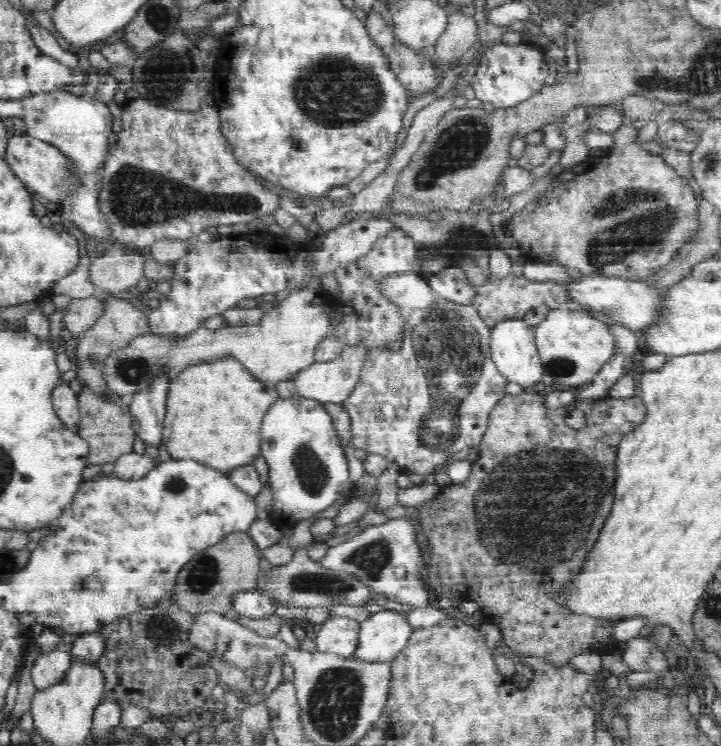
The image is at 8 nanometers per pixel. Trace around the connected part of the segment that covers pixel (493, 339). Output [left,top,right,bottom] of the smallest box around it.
[489,318,545,391]

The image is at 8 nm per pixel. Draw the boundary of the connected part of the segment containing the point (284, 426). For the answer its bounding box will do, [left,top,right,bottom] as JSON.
[260,394,354,531]

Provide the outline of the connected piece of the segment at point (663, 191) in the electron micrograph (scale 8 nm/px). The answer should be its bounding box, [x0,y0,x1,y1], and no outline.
[506,125,699,281]

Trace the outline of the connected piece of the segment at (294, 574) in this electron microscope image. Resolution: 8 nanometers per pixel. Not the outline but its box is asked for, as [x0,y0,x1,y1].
[256,547,371,607]

